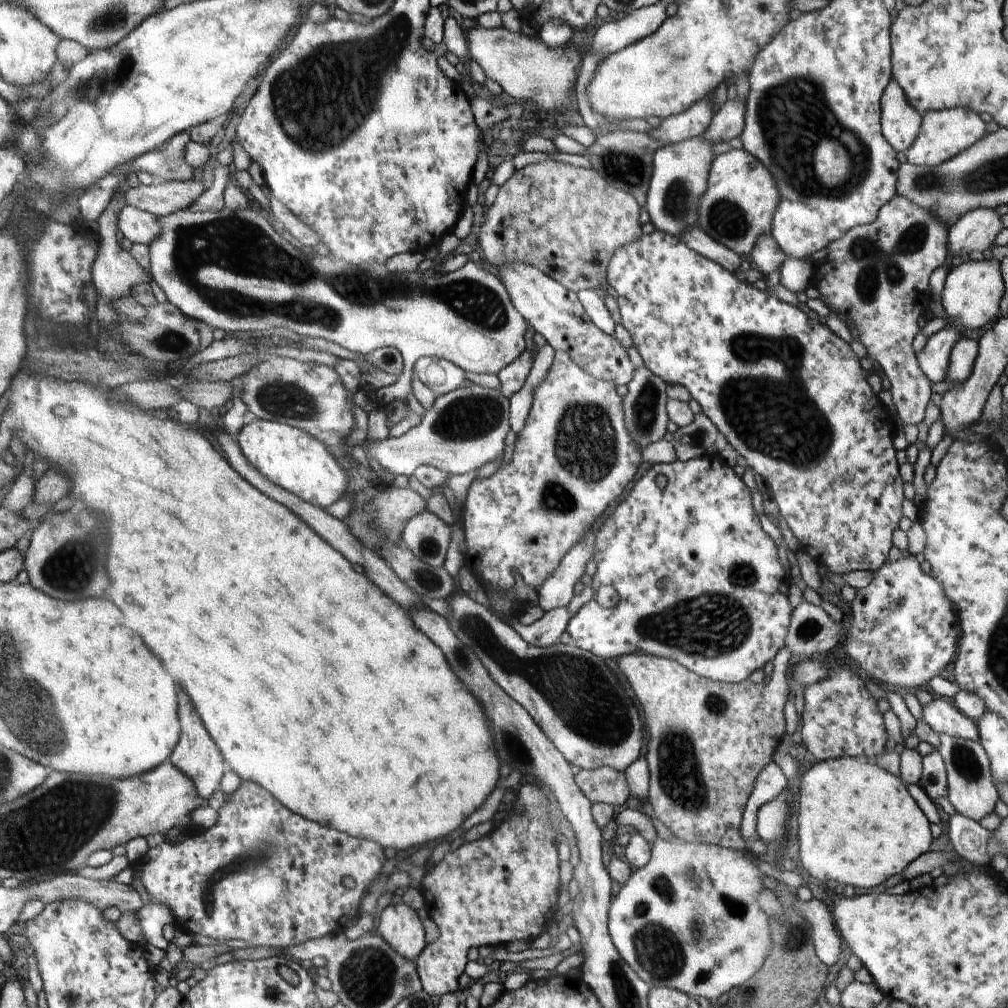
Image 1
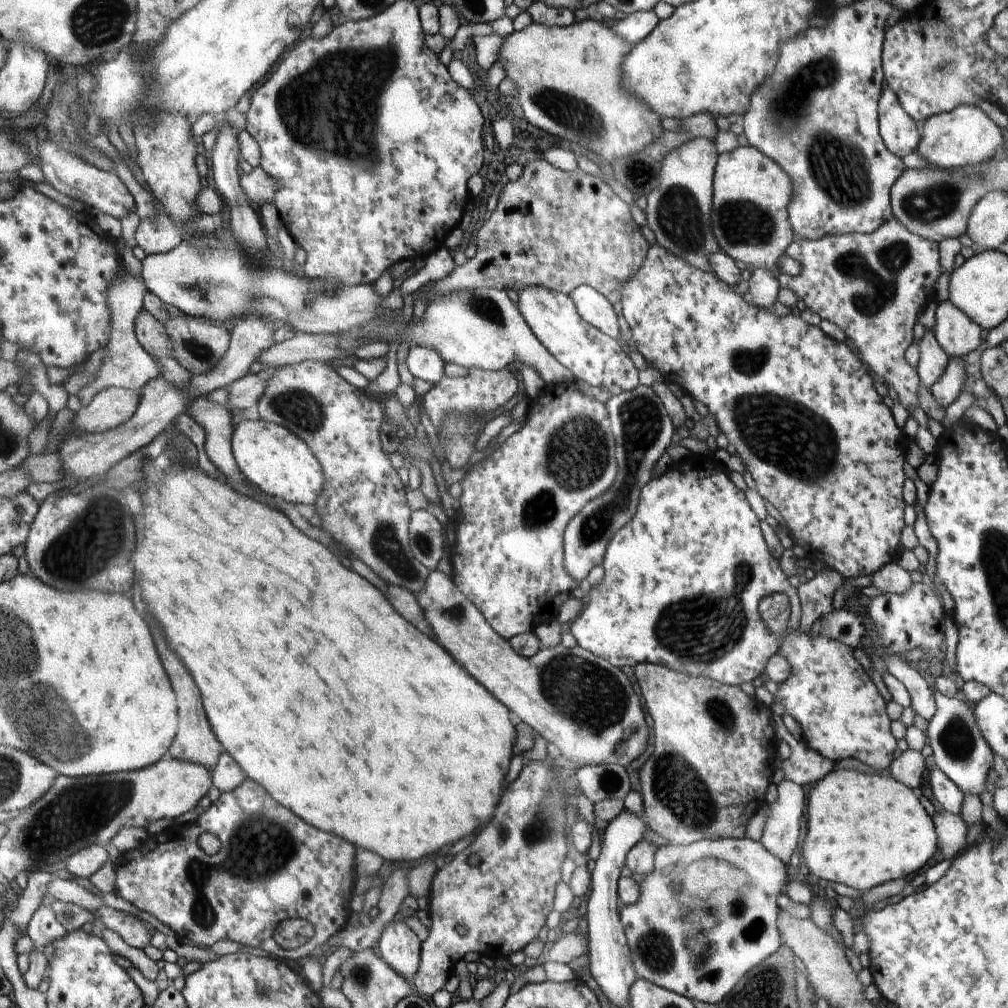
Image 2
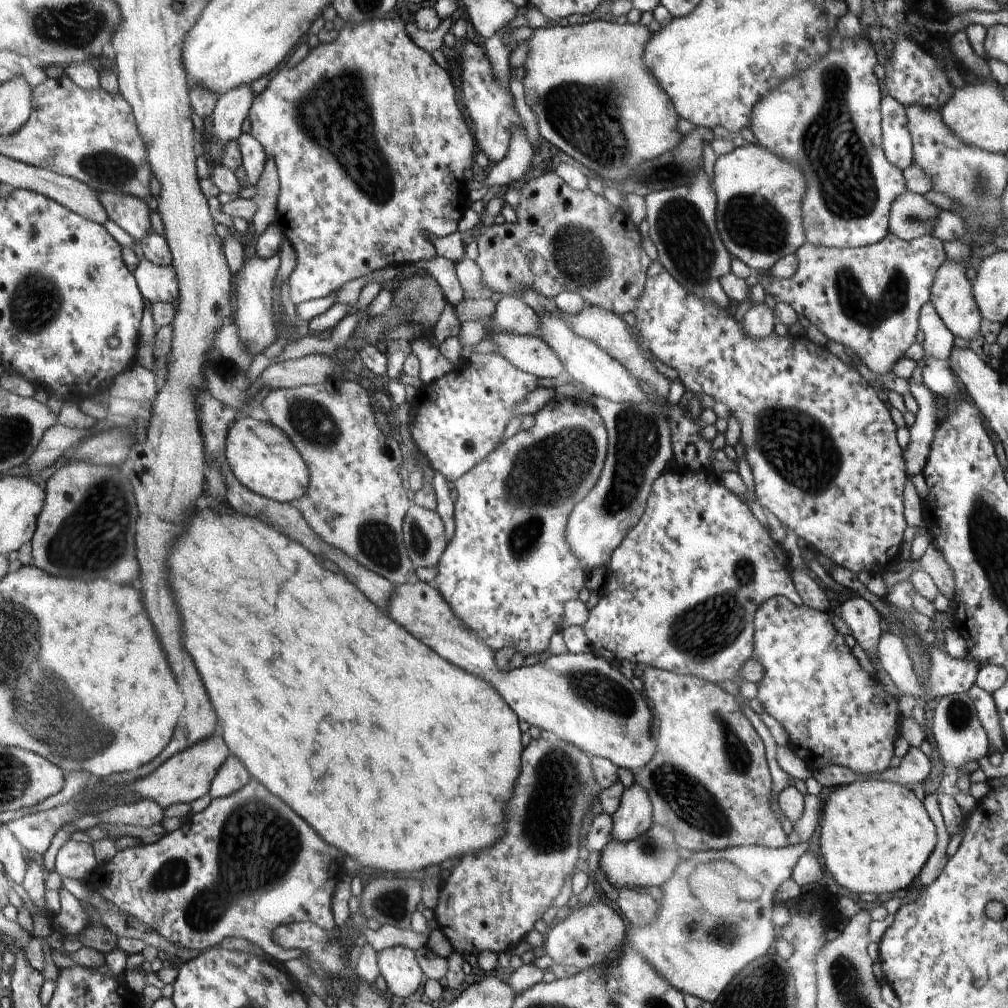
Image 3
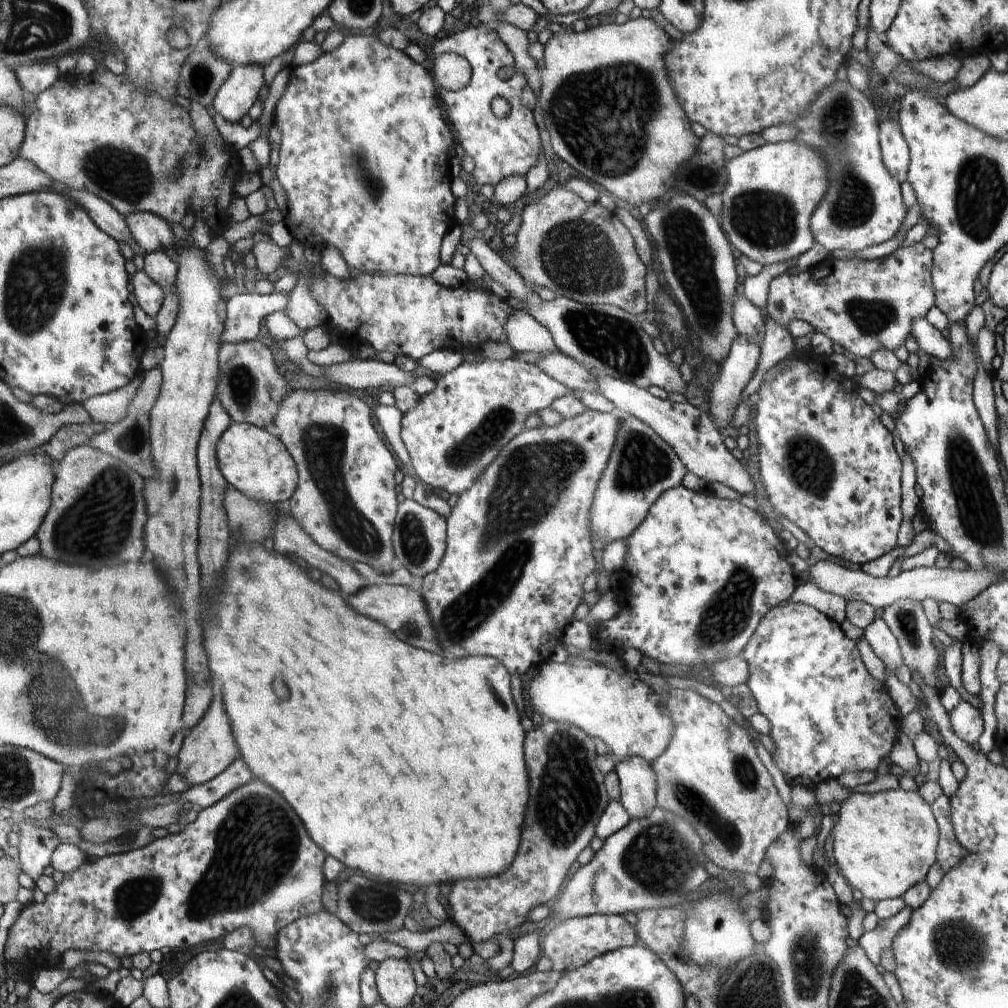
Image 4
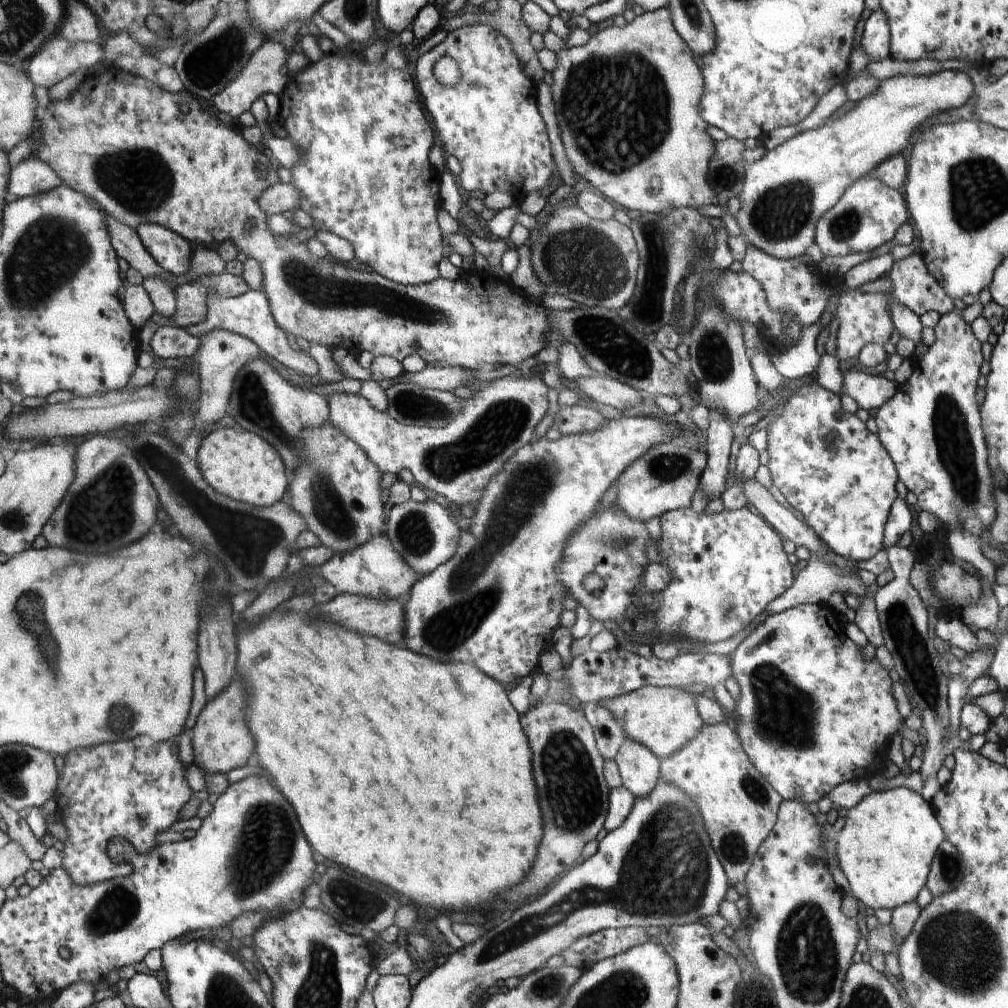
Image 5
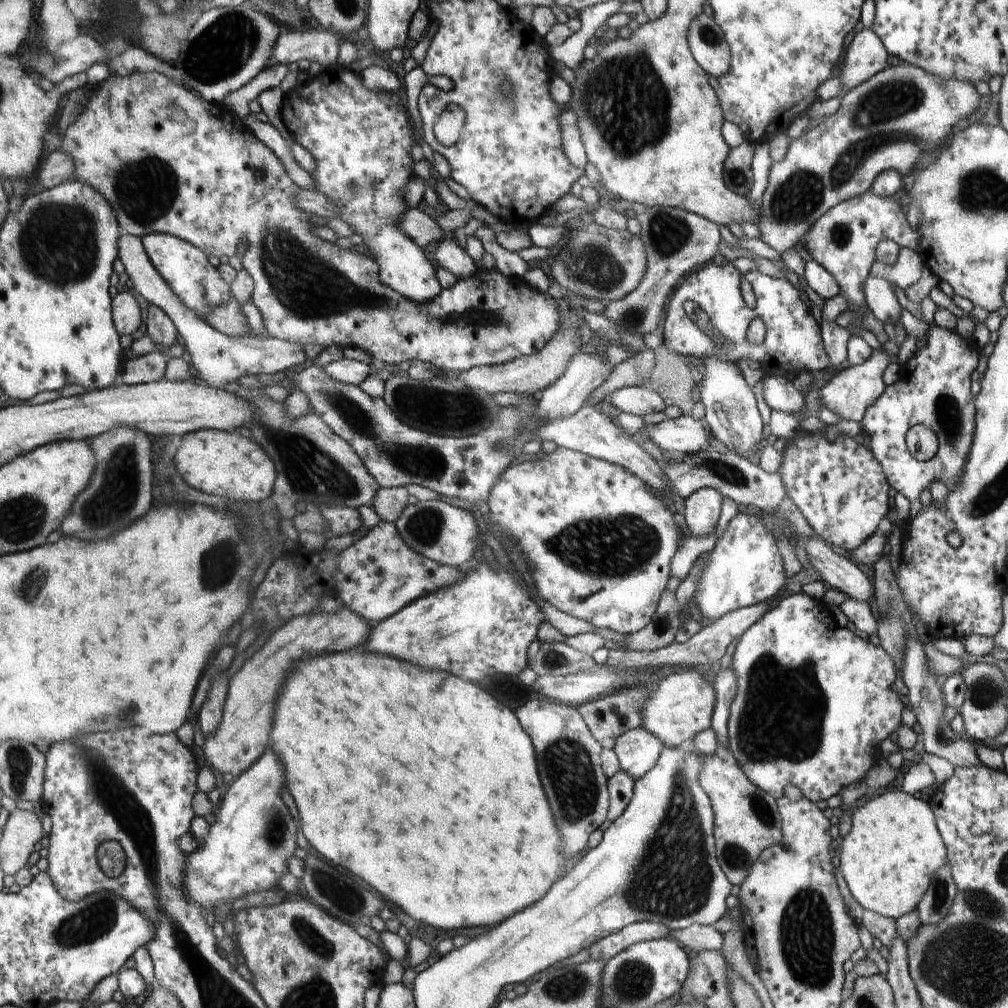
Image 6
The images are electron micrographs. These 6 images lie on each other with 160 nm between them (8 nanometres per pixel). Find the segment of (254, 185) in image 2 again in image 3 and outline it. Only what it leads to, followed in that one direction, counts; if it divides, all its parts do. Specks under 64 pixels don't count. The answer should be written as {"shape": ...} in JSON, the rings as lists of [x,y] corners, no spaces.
{"shape":[[[267,156],[262,176],[256,186],[258,195],[252,199],[256,201],[258,210],[251,221],[254,224],[256,234],[261,236],[277,216],[275,208],[277,206],[277,196],[279,195],[279,176],[277,175],[273,156]]]}

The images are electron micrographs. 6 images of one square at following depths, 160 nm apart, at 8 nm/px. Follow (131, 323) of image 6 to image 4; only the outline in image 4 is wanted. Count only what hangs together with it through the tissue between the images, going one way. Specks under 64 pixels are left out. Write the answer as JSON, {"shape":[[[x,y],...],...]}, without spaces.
{"shape":[[[143,270],[135,272],[133,285],[135,301],[148,316],[156,318],[163,305],[166,292]]]}

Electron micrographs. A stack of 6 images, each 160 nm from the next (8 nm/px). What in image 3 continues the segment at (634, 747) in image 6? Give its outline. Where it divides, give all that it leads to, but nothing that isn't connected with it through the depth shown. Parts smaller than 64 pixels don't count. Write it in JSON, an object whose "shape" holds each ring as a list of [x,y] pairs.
{"shape":[[[634,782],[622,793],[618,810],[613,818],[613,838],[630,842],[646,832],[653,823],[653,806],[640,783]]]}

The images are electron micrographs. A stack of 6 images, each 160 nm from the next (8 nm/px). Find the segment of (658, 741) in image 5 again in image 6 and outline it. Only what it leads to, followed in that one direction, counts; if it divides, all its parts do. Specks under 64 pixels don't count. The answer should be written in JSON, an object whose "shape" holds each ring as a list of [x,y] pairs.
{"shape":[[[696,668],[674,671],[656,684],[644,705],[641,717],[643,726],[666,747],[680,747],[692,742],[692,738],[711,727],[715,707],[715,688],[712,675],[703,675]]]}

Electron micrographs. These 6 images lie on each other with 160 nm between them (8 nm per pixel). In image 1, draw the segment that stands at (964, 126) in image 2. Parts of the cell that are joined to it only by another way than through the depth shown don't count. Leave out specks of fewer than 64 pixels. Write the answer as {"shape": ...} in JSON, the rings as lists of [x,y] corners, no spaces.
{"shape":[[[964,107],[943,111],[928,111],[921,116],[921,127],[916,140],[908,149],[907,162],[918,166],[938,166],[970,148],[986,135],[986,123],[978,113]]]}

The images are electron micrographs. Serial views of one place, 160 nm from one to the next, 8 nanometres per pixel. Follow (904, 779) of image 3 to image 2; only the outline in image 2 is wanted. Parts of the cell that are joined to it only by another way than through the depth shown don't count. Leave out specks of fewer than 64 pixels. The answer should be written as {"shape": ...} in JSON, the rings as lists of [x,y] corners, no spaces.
{"shape":[[[907,749],[891,762],[887,773],[909,789],[921,787],[927,775],[924,759],[921,751]]]}

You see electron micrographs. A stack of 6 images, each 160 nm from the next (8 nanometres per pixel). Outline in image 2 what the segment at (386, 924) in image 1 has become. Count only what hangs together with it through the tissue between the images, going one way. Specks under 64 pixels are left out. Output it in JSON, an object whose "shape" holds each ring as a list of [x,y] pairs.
{"shape":[[[400,917],[385,927],[378,943],[382,960],[385,960],[410,985],[420,968],[421,949],[421,940]]]}

